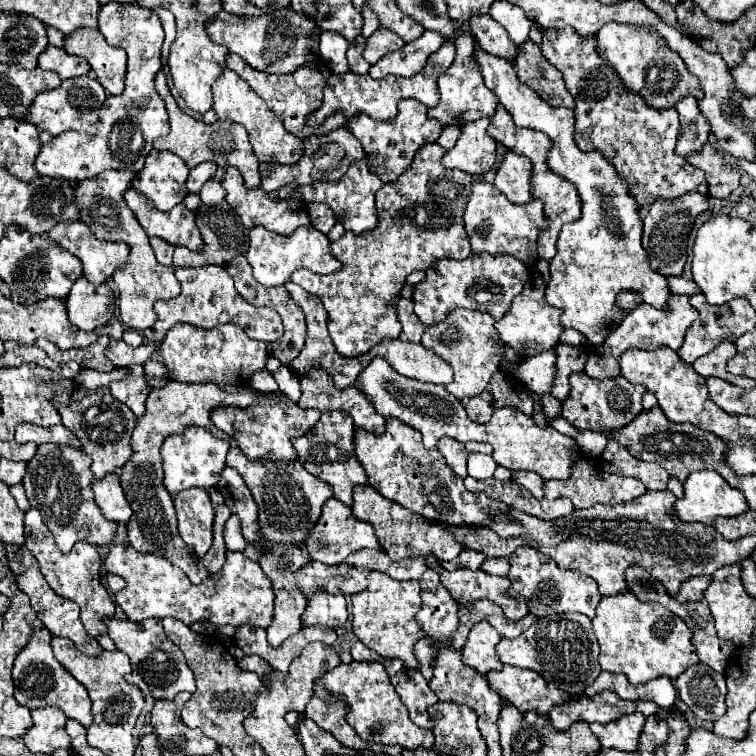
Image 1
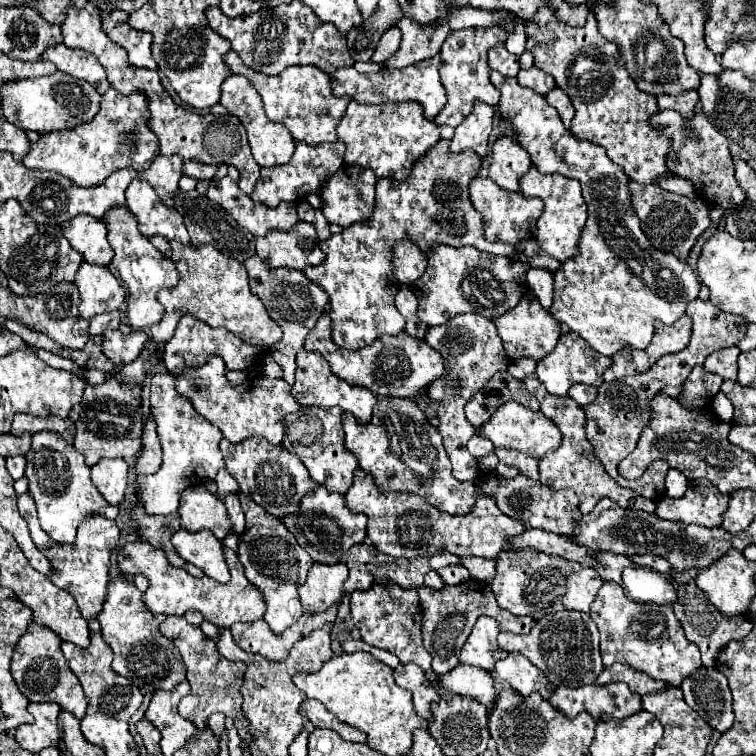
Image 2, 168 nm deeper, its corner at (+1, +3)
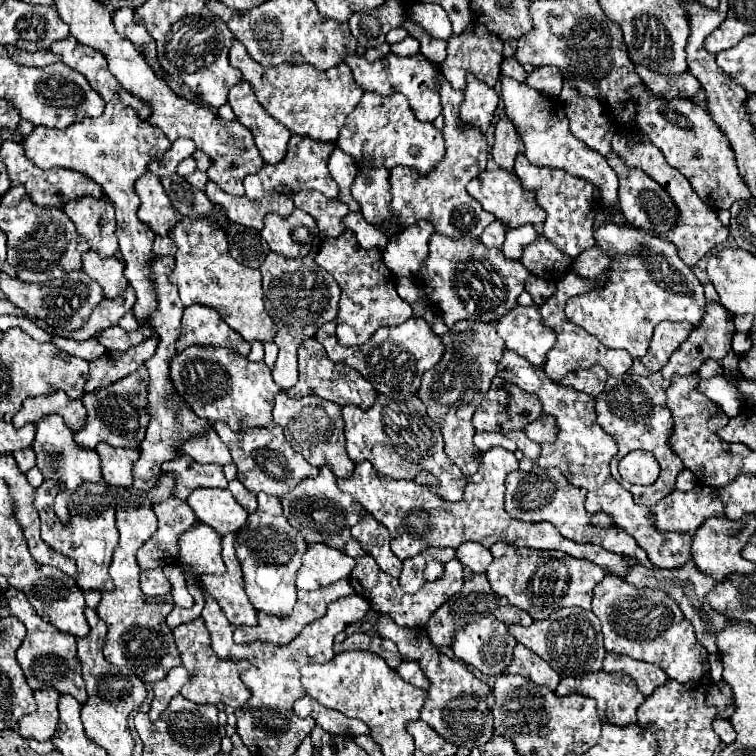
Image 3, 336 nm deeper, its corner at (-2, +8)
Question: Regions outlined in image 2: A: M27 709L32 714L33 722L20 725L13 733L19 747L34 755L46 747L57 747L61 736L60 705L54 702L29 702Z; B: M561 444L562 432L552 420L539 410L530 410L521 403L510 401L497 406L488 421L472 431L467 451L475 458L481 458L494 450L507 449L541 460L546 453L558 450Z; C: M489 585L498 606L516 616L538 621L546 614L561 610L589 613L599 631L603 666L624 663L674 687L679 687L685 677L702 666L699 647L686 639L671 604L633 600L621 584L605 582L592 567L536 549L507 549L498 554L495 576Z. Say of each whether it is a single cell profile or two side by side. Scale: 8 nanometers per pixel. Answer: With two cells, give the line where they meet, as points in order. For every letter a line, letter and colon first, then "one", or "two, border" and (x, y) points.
A: one
B: two, border (476, 430), (481, 432), (495, 449)
C: two, border (604, 581), (597, 590), (589, 612)

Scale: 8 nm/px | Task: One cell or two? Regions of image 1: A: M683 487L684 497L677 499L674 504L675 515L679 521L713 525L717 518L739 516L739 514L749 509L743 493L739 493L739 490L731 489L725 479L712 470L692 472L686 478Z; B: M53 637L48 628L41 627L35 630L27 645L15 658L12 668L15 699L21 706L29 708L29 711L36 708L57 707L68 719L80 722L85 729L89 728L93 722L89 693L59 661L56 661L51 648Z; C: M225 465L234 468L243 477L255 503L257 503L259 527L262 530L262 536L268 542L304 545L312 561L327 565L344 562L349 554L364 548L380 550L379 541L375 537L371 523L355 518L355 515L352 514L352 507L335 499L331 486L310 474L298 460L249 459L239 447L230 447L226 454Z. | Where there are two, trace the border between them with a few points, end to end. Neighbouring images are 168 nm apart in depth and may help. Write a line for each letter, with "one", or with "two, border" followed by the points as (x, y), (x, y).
A: one
B: one
C: two, border (332, 497), (321, 506), (318, 519), (307, 534), (304, 544)

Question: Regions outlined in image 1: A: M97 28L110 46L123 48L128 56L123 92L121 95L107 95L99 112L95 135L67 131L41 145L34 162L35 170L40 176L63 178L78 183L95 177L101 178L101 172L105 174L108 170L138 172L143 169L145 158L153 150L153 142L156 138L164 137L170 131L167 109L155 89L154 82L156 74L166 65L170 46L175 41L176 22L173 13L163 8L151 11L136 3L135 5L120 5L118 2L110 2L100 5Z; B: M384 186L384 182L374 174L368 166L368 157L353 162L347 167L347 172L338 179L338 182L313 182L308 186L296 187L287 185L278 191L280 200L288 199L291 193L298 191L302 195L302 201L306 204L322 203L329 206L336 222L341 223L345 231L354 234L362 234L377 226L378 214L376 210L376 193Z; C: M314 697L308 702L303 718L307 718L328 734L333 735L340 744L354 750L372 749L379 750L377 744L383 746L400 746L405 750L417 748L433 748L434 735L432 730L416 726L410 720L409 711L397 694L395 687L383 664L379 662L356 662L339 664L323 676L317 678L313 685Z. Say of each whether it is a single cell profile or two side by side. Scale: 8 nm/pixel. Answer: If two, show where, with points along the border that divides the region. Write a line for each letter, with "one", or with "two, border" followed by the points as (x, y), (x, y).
A: two, border (154, 10), (163, 30), (160, 51), (160, 61), (163, 65)
B: one
C: two, border (314, 697), (325, 701), (338, 697), (344, 704), (346, 722), (363, 739), (377, 743)

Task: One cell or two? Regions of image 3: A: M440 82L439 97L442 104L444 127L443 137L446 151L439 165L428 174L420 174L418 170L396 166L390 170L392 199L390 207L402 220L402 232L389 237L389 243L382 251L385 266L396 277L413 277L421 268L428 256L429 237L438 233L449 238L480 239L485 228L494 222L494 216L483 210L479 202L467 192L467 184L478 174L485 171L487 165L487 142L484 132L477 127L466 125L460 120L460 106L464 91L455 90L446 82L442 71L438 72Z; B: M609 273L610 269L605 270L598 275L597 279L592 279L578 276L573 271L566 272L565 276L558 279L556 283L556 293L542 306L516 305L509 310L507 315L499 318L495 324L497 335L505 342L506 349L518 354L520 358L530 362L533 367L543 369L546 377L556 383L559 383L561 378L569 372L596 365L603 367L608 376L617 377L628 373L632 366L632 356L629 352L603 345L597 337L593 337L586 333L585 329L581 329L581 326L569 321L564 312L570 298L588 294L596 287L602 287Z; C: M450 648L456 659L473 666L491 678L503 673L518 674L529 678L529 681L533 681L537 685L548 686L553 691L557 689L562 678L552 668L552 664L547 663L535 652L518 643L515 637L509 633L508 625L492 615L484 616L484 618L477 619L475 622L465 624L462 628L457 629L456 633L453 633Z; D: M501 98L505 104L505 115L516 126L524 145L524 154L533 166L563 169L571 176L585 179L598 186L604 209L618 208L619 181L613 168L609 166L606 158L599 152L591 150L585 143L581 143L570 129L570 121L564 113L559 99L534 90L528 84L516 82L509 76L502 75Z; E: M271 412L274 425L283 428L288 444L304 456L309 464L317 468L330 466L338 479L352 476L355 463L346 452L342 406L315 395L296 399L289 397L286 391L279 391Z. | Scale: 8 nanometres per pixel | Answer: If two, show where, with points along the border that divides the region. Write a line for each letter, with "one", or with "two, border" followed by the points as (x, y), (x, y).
A: two, border (404, 227), (417, 219), (424, 218), (432, 224), (436, 232)
B: two, border (540, 307), (541, 321), (555, 334), (554, 344), (547, 352), (542, 368)
C: two, border (518, 643), (514, 646), (512, 659), (506, 667), (506, 672)
D: one
E: one

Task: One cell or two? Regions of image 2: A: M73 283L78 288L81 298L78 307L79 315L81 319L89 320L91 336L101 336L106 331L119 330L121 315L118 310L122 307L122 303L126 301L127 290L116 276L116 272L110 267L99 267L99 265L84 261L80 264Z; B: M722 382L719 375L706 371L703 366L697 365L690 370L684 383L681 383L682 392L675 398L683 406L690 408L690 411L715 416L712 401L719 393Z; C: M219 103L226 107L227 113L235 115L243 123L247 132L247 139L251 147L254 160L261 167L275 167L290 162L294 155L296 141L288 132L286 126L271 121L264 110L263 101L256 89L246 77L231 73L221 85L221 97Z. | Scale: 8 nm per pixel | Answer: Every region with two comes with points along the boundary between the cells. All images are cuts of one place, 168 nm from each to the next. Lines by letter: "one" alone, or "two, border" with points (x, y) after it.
A: two, border (117, 310), (95, 314), (89, 320)
B: one
C: one

